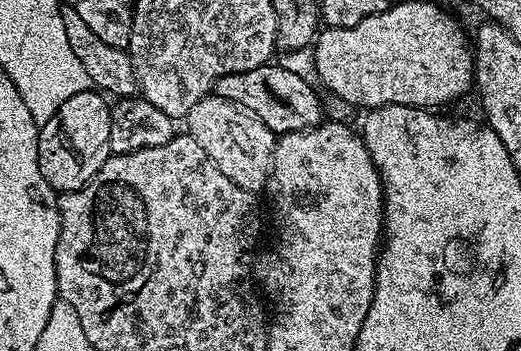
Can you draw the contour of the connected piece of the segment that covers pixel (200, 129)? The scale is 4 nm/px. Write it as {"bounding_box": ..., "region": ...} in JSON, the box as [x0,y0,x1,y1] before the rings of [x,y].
{"bounding_box":[186,95,277,194],"region":[[[215,95],[203,97],[194,107],[190,107],[186,118],[187,136],[202,146],[202,151],[238,187],[248,193],[259,194],[268,184],[268,173],[272,169],[272,156],[276,150],[277,134],[262,123],[262,119],[243,109],[238,103],[230,103]]]}

